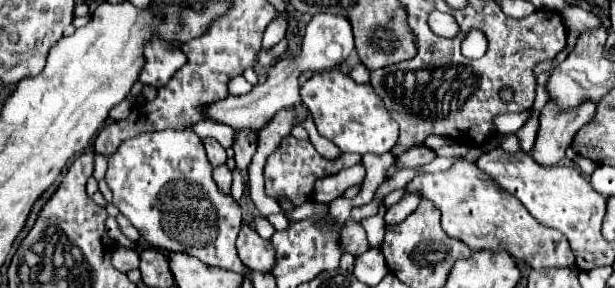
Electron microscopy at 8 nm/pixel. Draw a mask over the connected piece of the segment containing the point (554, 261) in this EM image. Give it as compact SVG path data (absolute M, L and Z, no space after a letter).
M458 160L444 172L420 172L410 184L406 184L406 194L410 192L434 202L434 206L442 212L442 230L450 238L464 242L470 250L504 248L514 258L530 264L534 270L568 268L574 264L566 238L552 228L542 228L542 224L538 224L538 220L534 220L526 208L522 208L518 198L498 188L498 184L478 170L474 162Z

